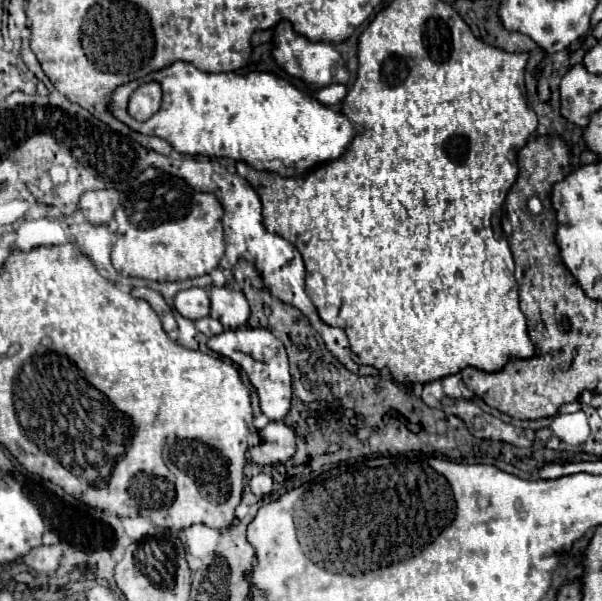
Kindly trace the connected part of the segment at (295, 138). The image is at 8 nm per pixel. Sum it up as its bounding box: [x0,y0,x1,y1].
[110,62,358,178]

